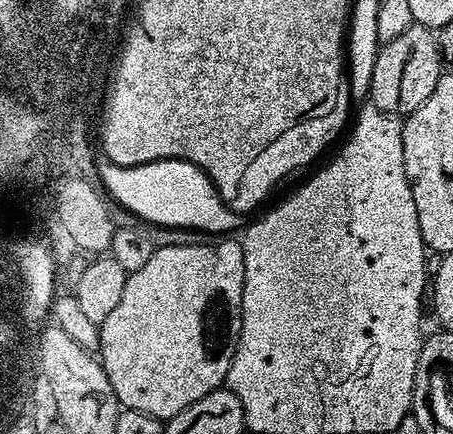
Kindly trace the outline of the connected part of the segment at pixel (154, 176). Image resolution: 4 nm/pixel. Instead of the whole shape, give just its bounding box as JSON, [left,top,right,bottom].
[96,155,239,235]

